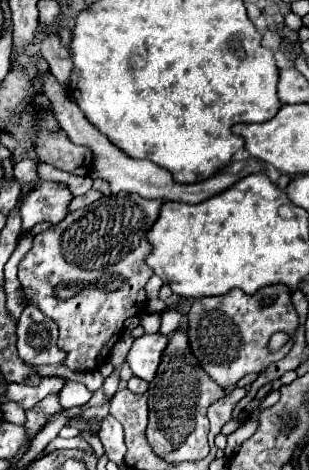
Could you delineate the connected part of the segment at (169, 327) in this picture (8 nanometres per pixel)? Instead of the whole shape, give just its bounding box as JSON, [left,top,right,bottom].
[159,310,183,335]

